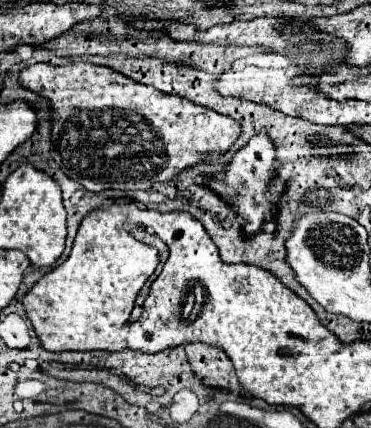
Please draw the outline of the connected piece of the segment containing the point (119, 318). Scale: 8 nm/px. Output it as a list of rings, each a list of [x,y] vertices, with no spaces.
[[[110,206],[110,208],[98,208],[88,212],[82,218],[82,224],[78,228],[74,246],[66,262],[56,266],[56,270],[44,274],[34,288],[24,296],[24,308],[28,318],[32,320],[34,332],[38,334],[42,348],[52,350],[52,352],[90,352],[90,350],[108,350],[108,352],[118,352],[126,348],[124,332],[122,328],[126,326],[132,306],[136,302],[136,296],[140,288],[146,284],[146,280],[152,276],[156,270],[160,258],[158,250],[138,242],[132,238],[130,232],[124,230],[124,214],[120,206]]]

